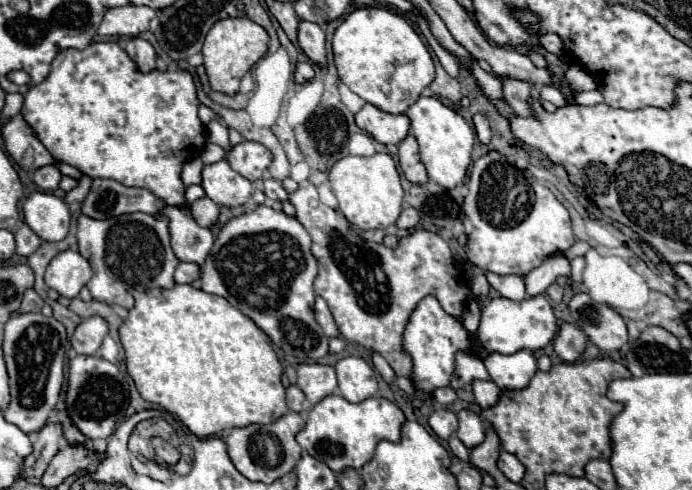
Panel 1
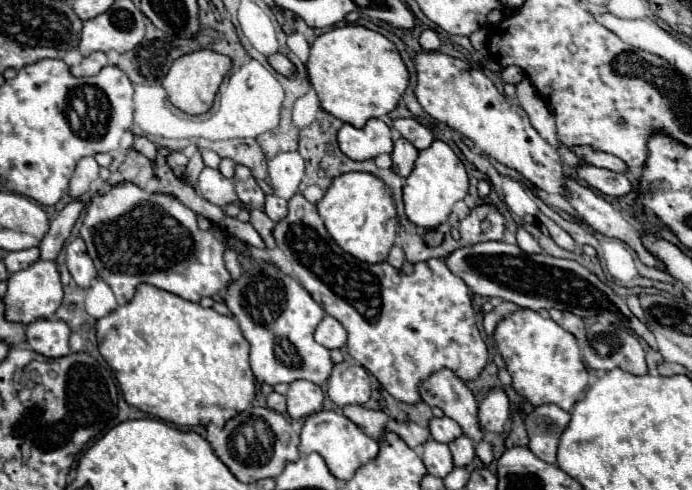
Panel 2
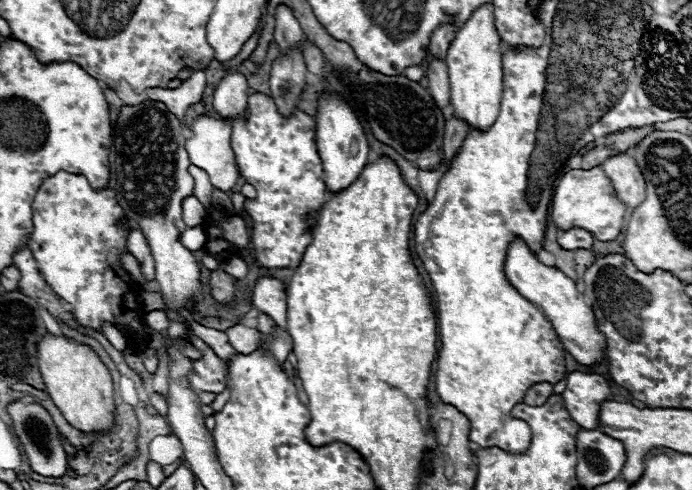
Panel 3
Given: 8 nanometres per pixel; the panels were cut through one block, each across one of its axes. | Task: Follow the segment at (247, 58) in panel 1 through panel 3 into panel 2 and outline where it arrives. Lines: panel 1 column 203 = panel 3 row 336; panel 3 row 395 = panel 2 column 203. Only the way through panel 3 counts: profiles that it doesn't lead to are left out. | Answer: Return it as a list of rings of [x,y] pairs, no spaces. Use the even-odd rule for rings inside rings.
[[[214,50],[190,52],[190,54],[180,56],[172,64],[162,86],[166,88],[168,98],[176,108],[180,108],[186,114],[204,114],[210,110],[214,96],[218,92],[218,86],[224,80],[224,76],[230,72],[230,68],[232,68],[232,60],[220,52],[214,52]]]

